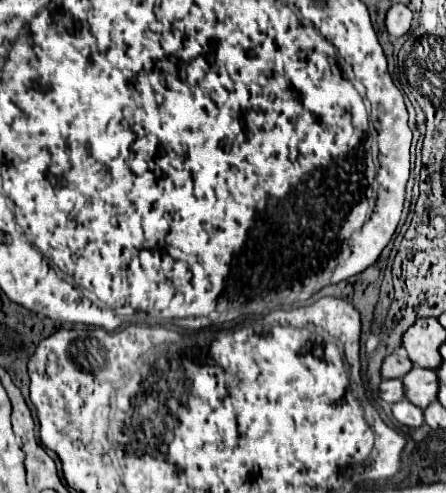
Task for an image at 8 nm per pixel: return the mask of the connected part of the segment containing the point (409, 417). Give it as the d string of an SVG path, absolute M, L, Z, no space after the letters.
M408 399L394 403L392 413L406 427L422 427L424 425L424 411L420 407L416 407L414 403L410 403Z

